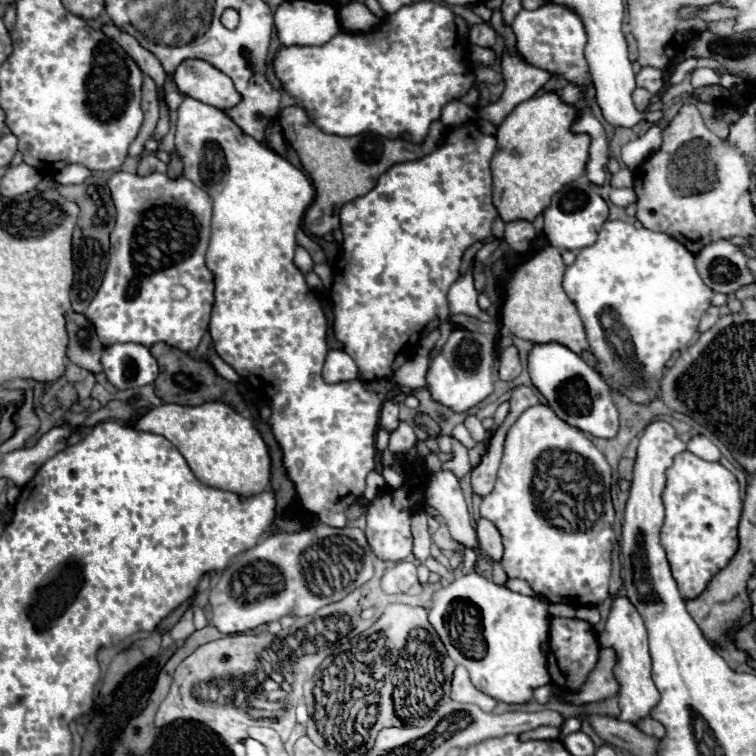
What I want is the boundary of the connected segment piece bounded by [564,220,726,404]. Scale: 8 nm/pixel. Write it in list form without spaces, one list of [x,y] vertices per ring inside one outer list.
[[[610,220],[600,228],[596,244],[576,252],[576,262],[564,274],[564,290],[582,318],[590,352],[598,362],[596,372],[612,392],[624,394],[634,404],[650,404],[660,398],[660,380],[670,356],[694,338],[700,316],[708,306],[726,304],[724,294],[712,292],[702,282],[694,266],[694,254],[678,240],[662,232]]]

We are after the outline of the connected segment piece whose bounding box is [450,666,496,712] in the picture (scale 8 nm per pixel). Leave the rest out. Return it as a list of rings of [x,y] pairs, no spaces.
[[[456,666],[456,670],[454,670],[454,680],[452,680],[450,696],[456,702],[472,702],[472,704],[480,706],[484,712],[492,712],[494,706],[496,706],[494,698],[490,698],[488,694],[480,692],[478,688],[474,688],[474,684],[468,678],[466,668],[462,668],[462,666]]]

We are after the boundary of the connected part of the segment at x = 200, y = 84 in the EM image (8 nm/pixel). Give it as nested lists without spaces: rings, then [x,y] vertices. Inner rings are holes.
[[[184,60],[174,72],[174,82],[182,94],[220,110],[230,110],[242,100],[234,82],[204,60]]]

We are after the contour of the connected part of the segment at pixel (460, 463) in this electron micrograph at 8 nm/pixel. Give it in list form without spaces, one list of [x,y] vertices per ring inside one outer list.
[[[452,438],[452,448],[454,448],[454,460],[444,462],[444,470],[454,472],[458,478],[462,478],[464,474],[468,474],[472,470],[470,460],[468,460],[468,448],[464,448],[456,438]]]

